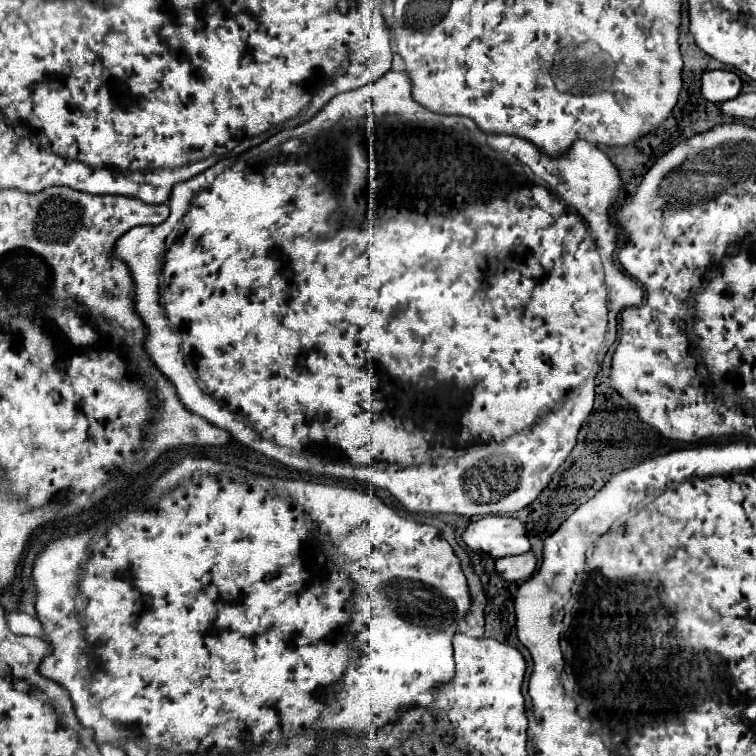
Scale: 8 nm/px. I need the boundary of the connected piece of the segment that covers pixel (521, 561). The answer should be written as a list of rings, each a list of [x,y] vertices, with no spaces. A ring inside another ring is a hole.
[[[524,553],[524,555],[512,555],[512,557],[500,557],[494,563],[498,575],[506,581],[524,581],[532,577],[536,569],[536,557],[534,553]]]

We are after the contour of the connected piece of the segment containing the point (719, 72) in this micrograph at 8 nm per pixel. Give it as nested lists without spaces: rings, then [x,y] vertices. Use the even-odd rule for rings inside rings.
[[[716,69],[716,71],[706,71],[702,73],[702,97],[712,101],[712,103],[722,103],[728,101],[732,97],[736,97],[740,93],[740,77],[734,71],[724,71],[724,69]]]

